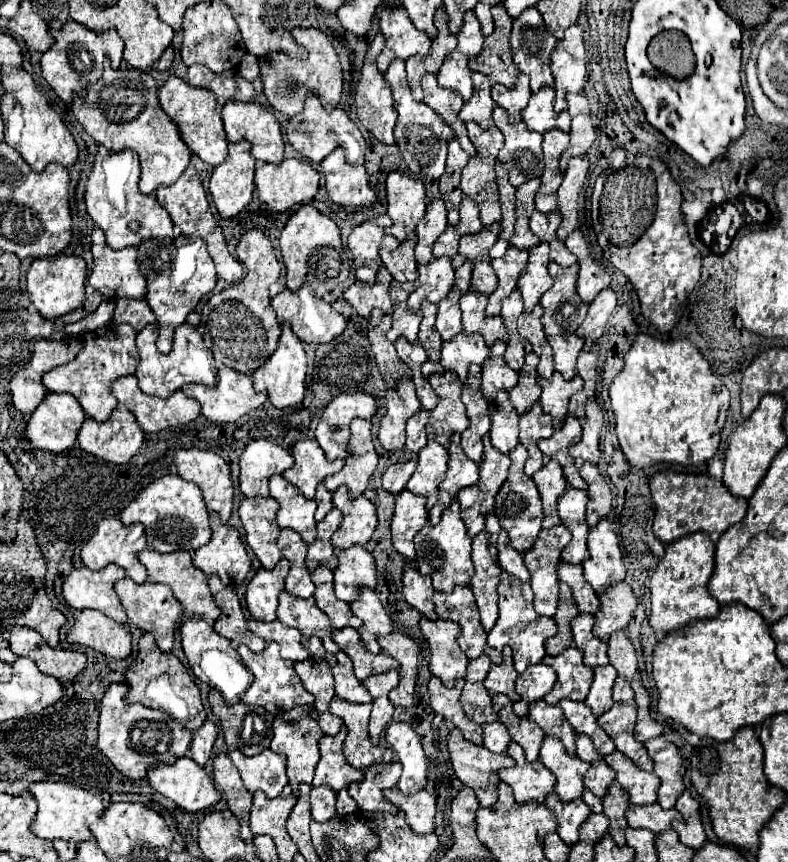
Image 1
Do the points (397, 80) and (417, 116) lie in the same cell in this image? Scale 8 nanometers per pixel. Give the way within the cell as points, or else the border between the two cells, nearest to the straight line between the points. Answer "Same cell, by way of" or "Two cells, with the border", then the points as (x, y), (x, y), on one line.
Same cell, by way of (406, 100)

